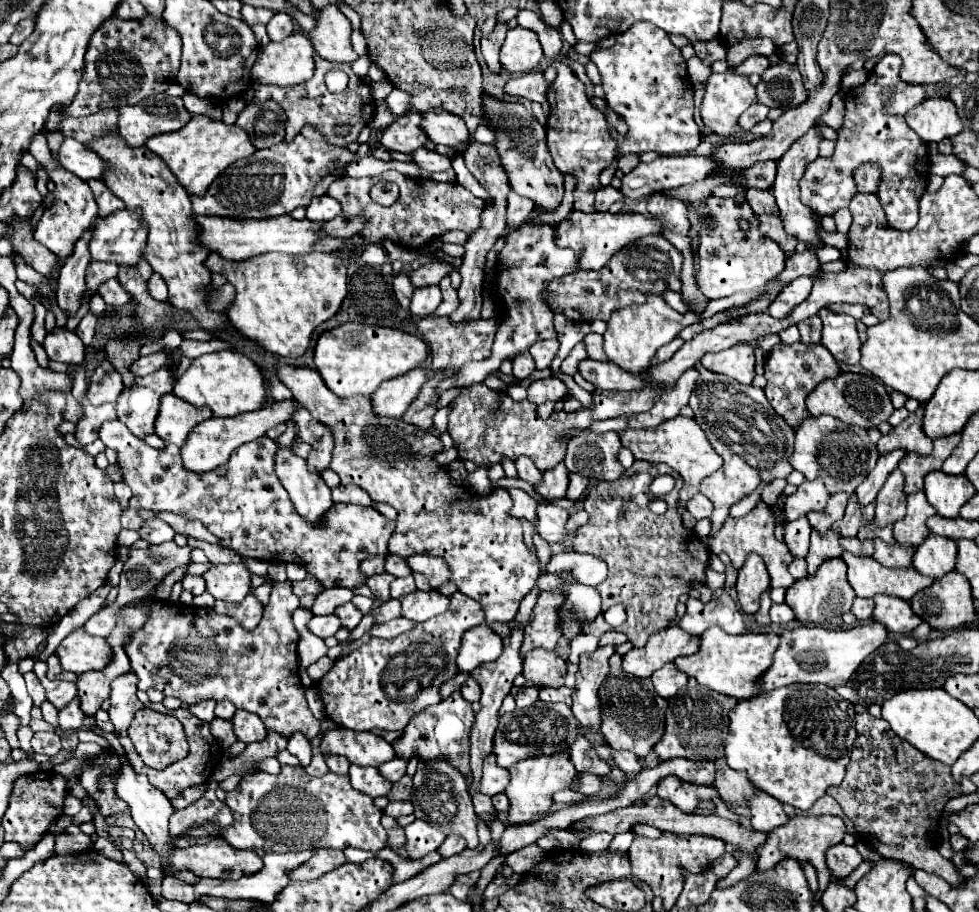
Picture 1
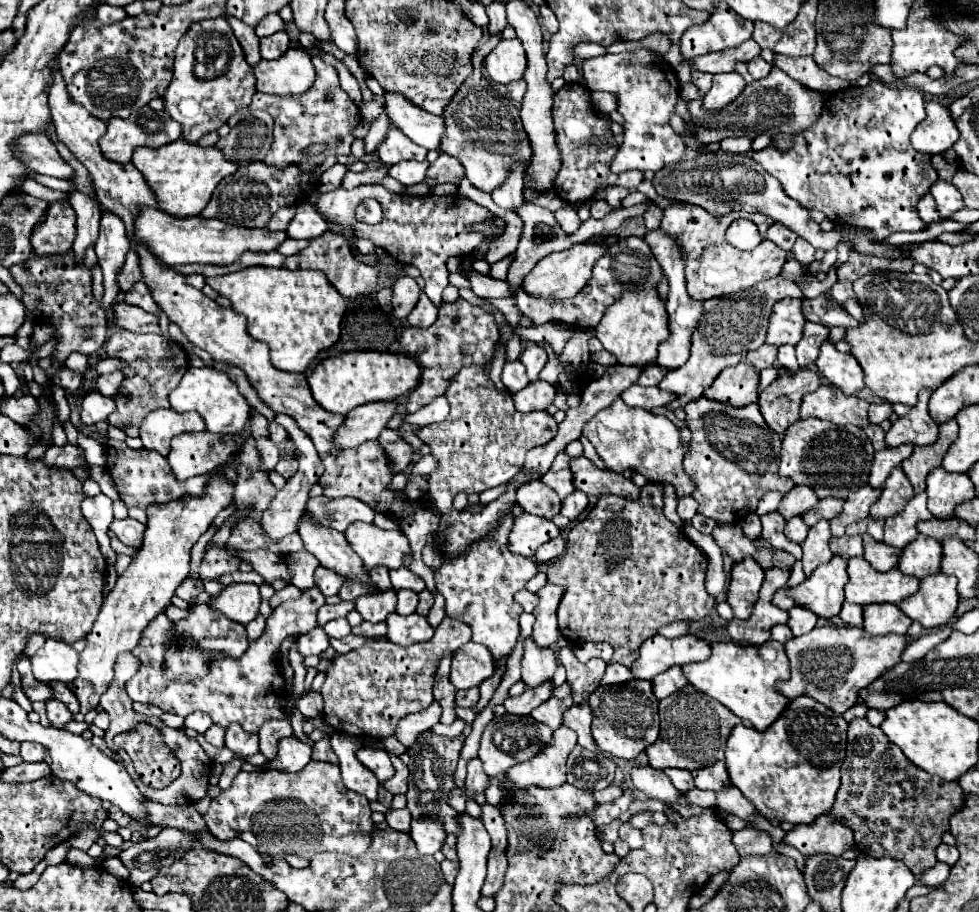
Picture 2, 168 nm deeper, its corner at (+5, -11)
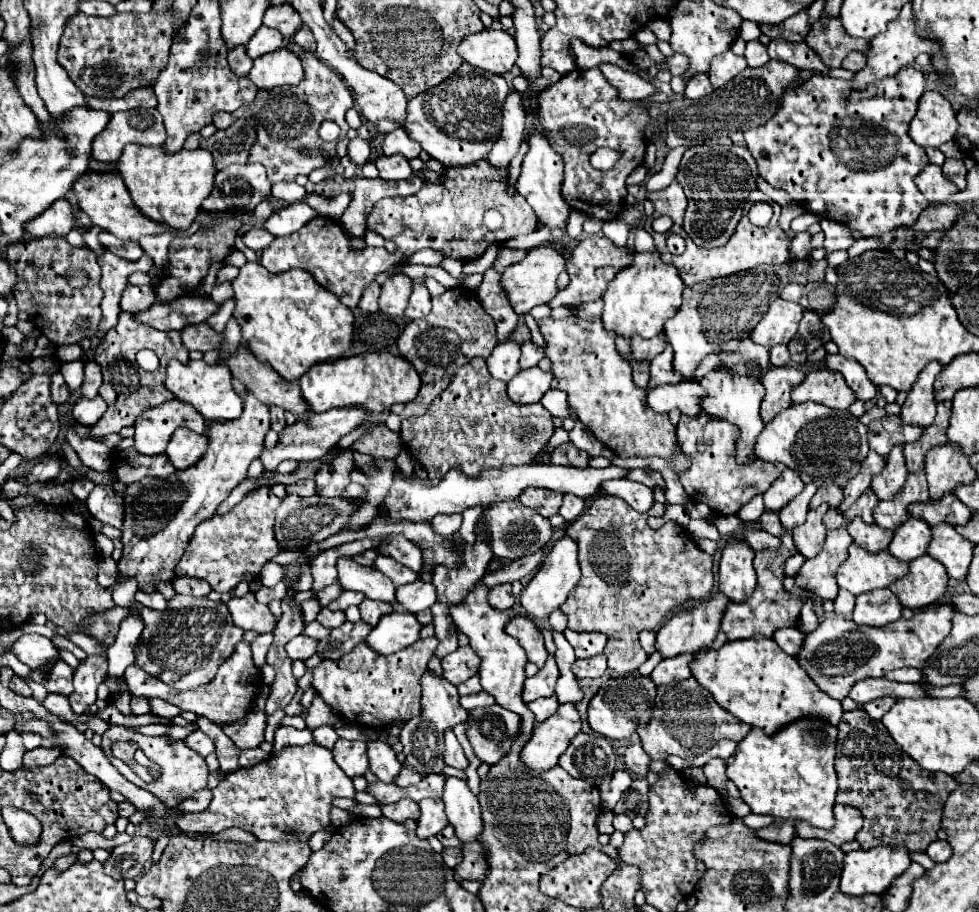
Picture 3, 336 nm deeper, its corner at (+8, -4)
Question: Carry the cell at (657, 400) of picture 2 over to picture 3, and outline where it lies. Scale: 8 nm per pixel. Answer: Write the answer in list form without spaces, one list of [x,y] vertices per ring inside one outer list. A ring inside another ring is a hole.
[[[683,381],[683,383],[671,383],[671,385],[659,385],[659,387],[647,387],[647,405],[657,413],[669,413],[671,409],[679,409],[687,415],[697,415],[701,397],[705,397],[705,391],[695,381]]]

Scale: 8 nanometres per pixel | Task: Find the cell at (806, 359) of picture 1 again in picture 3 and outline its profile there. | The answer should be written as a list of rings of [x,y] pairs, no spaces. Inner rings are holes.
[[[790,366],[770,368],[760,378],[765,387],[765,396],[761,401],[761,417],[765,423],[771,423],[779,411],[791,405],[790,393],[804,378],[801,370]]]

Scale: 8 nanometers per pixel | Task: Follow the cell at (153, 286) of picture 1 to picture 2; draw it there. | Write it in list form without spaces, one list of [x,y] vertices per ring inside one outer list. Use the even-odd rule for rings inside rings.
[[[136,282],[126,294],[124,294],[124,302],[126,304],[132,304],[132,306],[140,306],[144,308],[146,312],[158,312],[158,304],[154,302],[148,286],[144,282]]]

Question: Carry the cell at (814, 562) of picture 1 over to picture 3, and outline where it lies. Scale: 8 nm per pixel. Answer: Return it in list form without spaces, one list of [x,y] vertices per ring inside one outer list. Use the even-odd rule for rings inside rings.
[[[825,503],[817,509],[811,509],[807,513],[807,521],[801,527],[793,529],[795,547],[805,559],[813,559],[823,549],[825,533],[827,533],[823,527],[823,517],[825,517],[827,509],[829,509],[829,505],[825,505]]]

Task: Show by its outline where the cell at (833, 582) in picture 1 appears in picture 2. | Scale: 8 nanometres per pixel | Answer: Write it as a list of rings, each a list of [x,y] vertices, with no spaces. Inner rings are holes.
[[[834,556],[828,564],[818,566],[818,570],[814,570],[802,584],[790,588],[790,598],[820,618],[840,614],[844,602],[844,584],[848,582],[846,566],[846,558]]]

